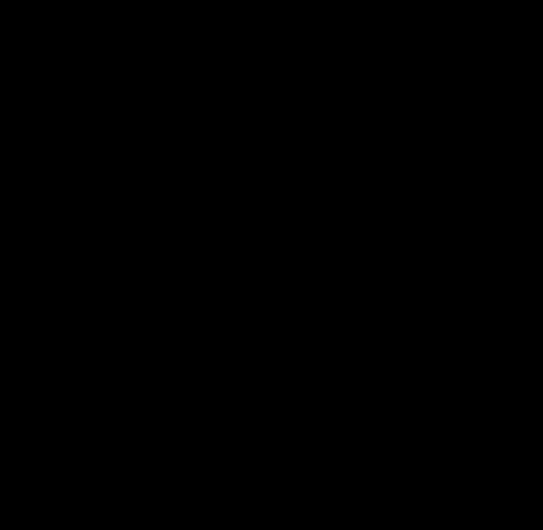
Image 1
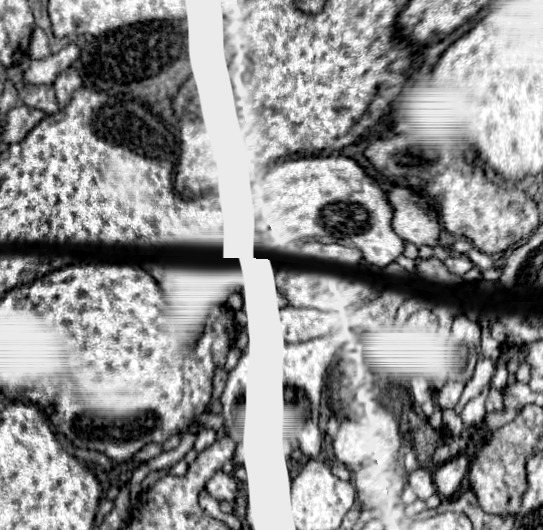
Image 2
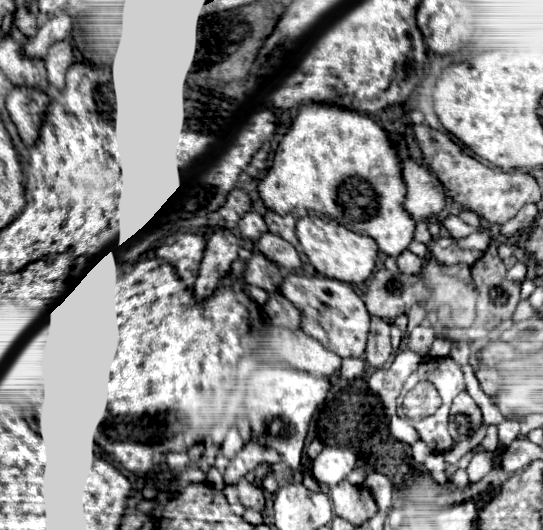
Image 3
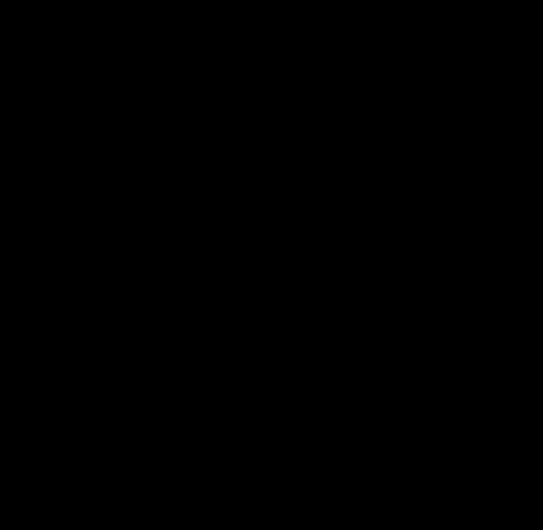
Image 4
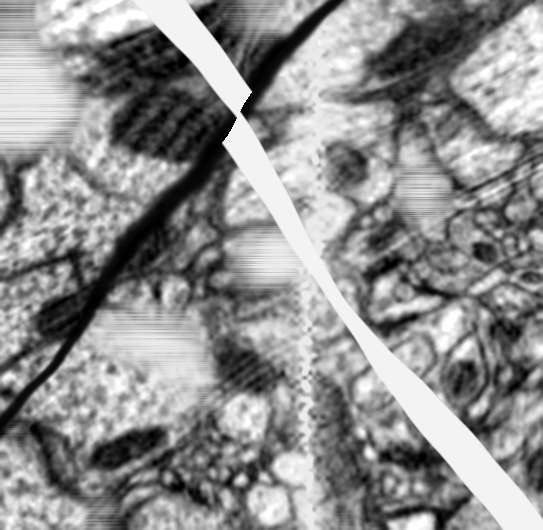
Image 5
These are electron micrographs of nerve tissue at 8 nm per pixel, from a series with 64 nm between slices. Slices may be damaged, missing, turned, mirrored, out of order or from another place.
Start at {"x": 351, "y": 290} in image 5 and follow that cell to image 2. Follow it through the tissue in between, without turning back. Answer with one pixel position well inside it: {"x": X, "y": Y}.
{"x": 357, "y": 292}

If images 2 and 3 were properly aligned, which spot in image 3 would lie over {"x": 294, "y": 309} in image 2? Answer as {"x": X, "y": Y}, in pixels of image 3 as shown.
{"x": 297, "y": 331}

